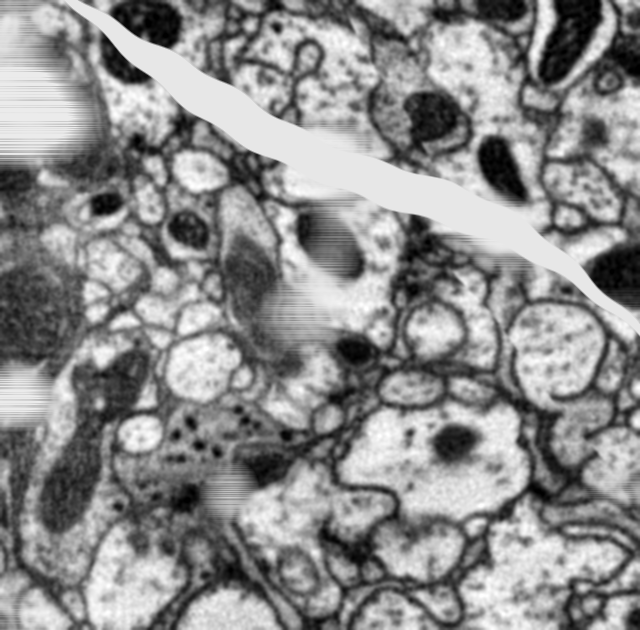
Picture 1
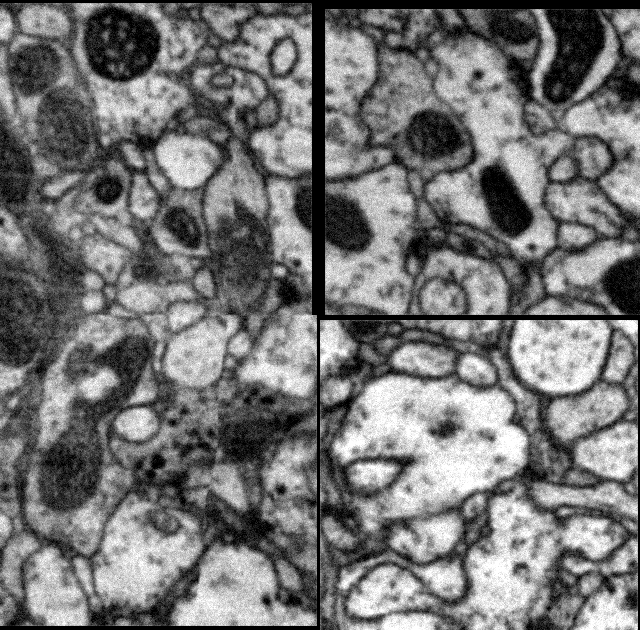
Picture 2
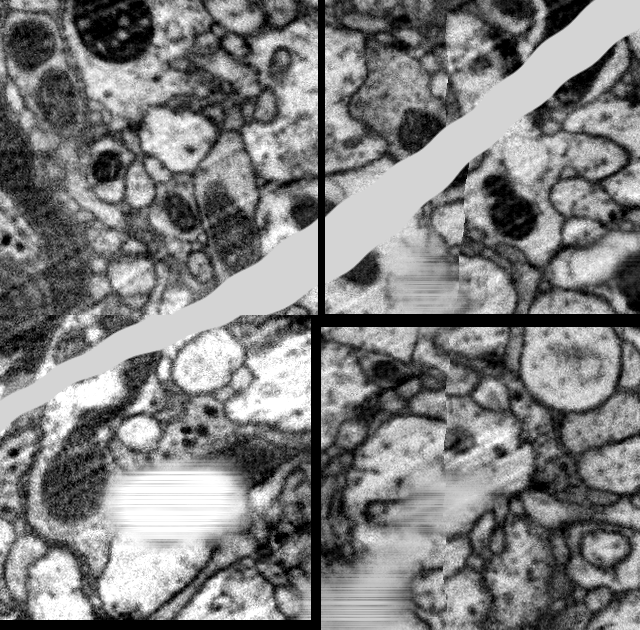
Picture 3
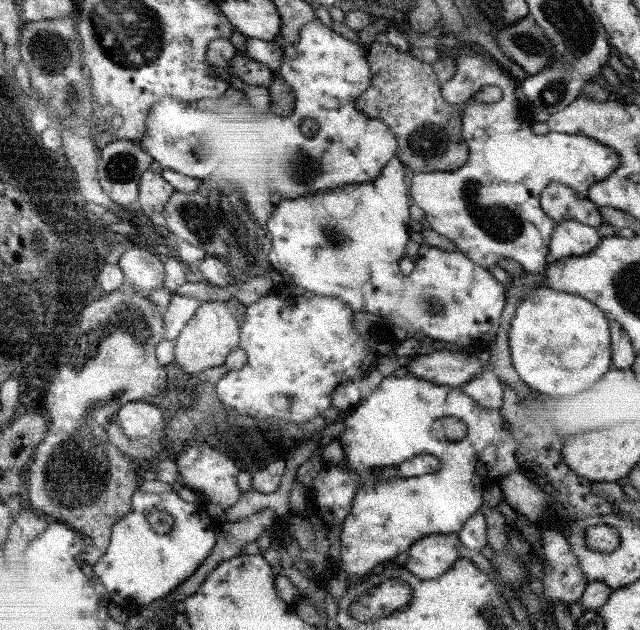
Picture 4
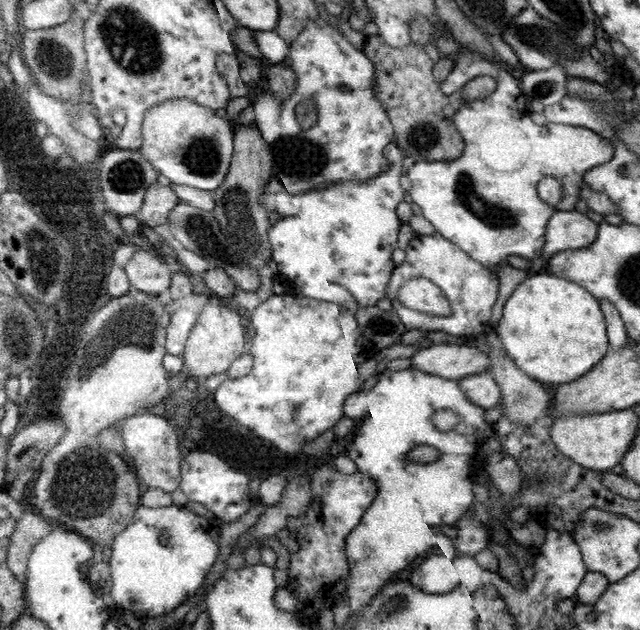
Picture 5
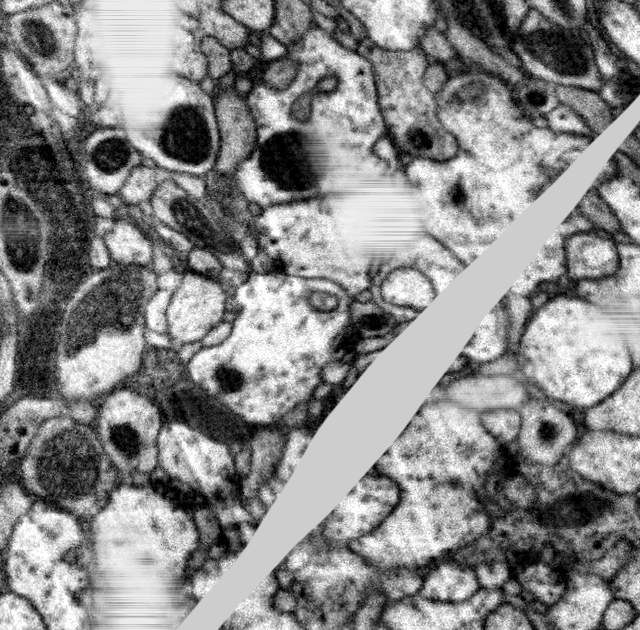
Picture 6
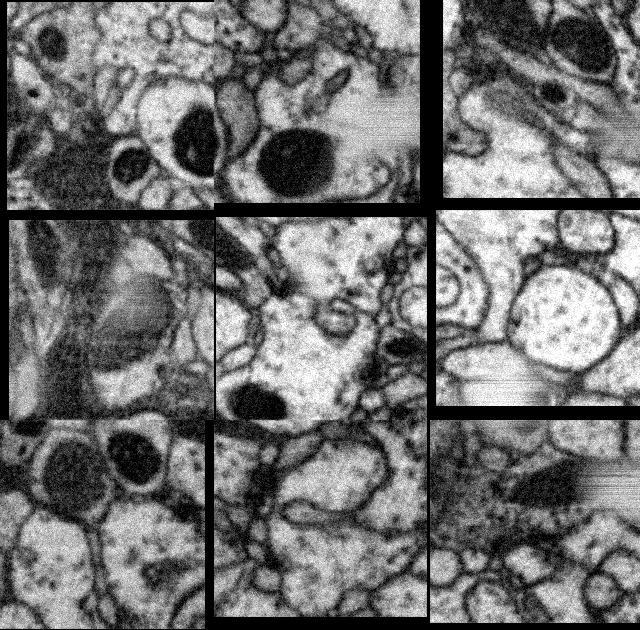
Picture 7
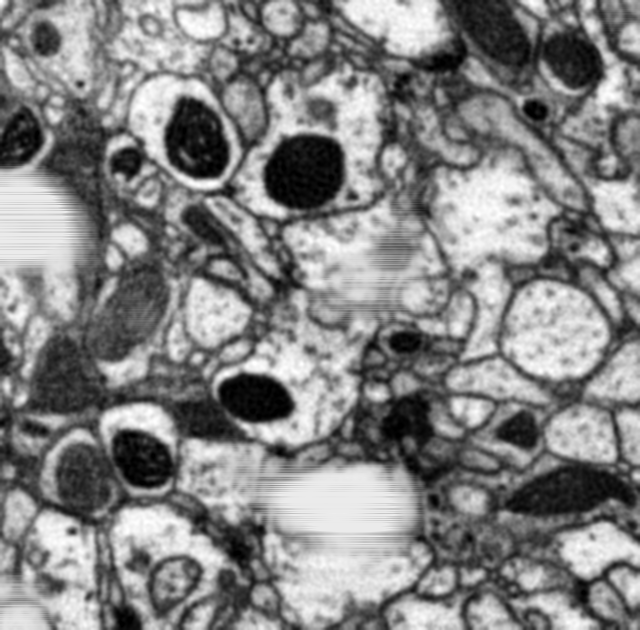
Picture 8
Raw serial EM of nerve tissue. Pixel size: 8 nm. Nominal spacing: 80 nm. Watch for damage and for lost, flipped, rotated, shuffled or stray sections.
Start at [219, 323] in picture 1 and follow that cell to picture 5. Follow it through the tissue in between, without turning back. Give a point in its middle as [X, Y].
[182, 322]

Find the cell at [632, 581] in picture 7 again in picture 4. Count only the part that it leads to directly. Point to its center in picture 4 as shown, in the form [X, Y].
[617, 570]

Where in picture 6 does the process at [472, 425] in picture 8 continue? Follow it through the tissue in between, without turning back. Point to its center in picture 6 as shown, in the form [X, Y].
[503, 425]

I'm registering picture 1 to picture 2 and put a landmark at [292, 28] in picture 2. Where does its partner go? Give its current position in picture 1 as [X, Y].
[315, 27]

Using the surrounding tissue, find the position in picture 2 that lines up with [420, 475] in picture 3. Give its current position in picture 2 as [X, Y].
[409, 432]

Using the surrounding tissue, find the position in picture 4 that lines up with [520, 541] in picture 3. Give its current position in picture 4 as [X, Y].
[513, 533]

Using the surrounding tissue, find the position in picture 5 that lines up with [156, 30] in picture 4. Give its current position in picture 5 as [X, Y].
[161, 40]

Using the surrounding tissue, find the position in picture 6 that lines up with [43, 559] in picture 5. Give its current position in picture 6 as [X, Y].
[25, 538]

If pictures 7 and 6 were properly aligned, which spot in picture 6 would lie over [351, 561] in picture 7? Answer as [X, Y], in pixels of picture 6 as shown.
[365, 587]

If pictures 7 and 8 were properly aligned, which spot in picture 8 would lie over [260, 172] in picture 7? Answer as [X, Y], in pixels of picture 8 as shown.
[268, 180]

